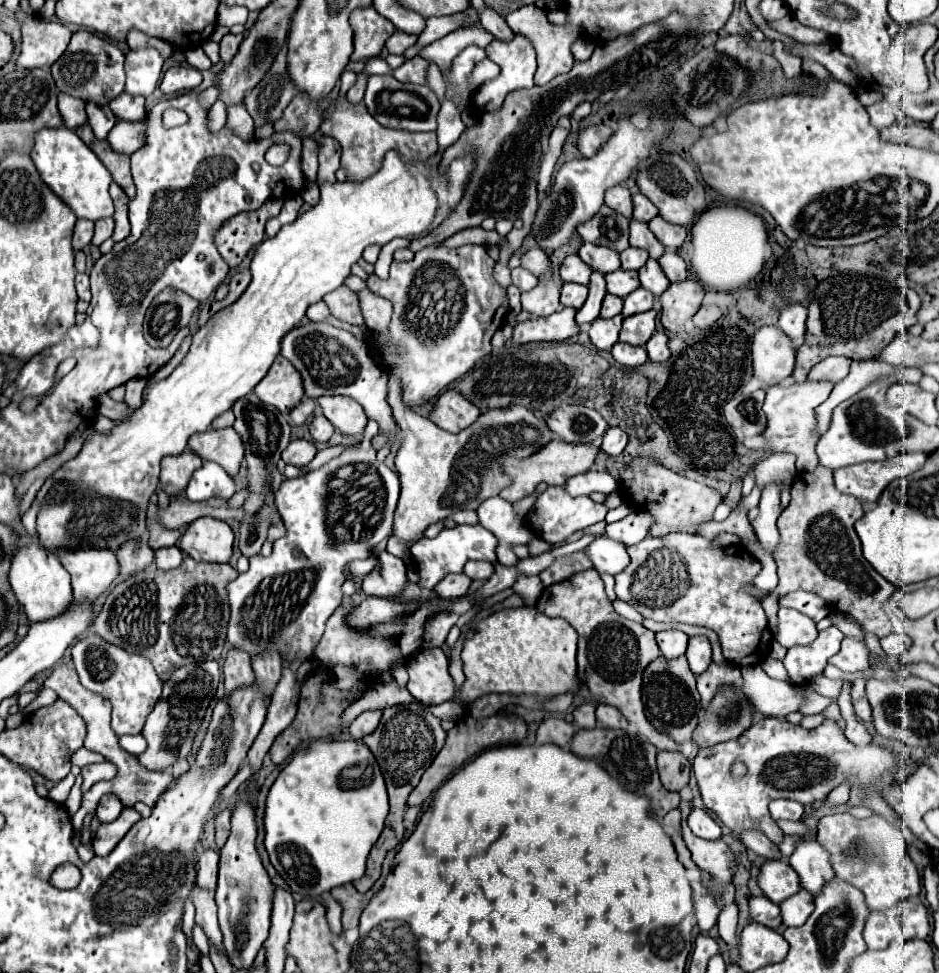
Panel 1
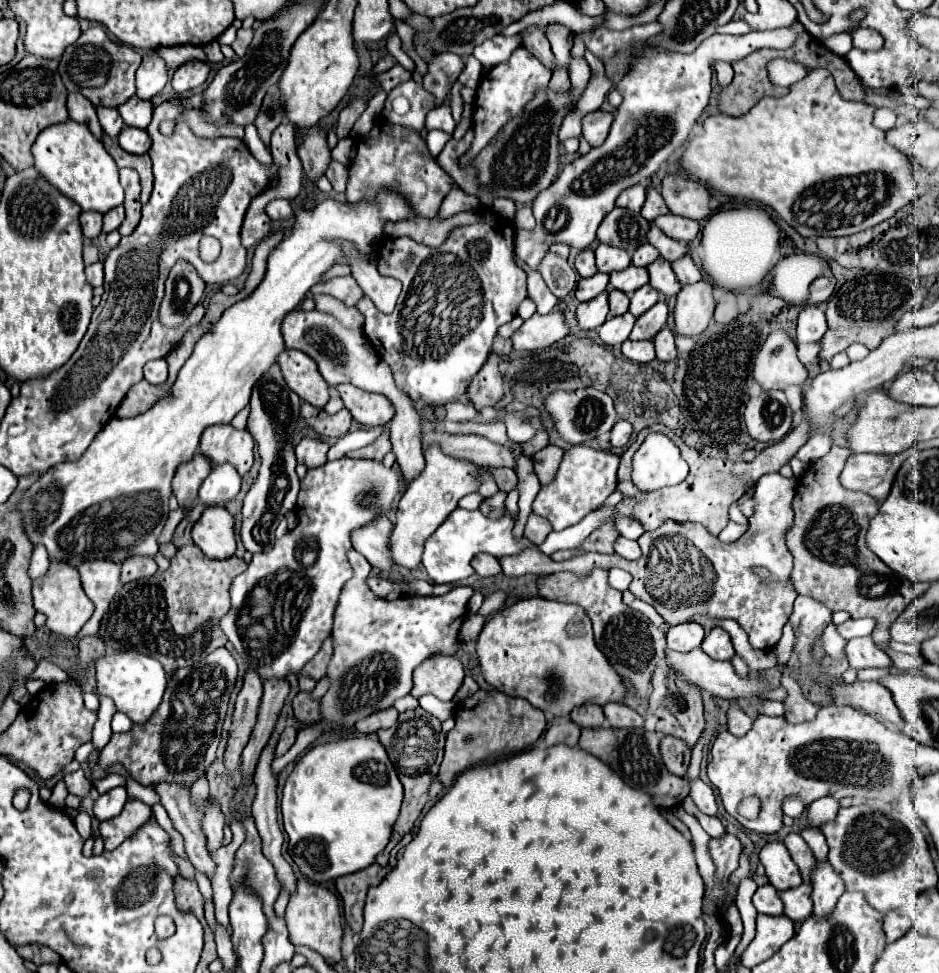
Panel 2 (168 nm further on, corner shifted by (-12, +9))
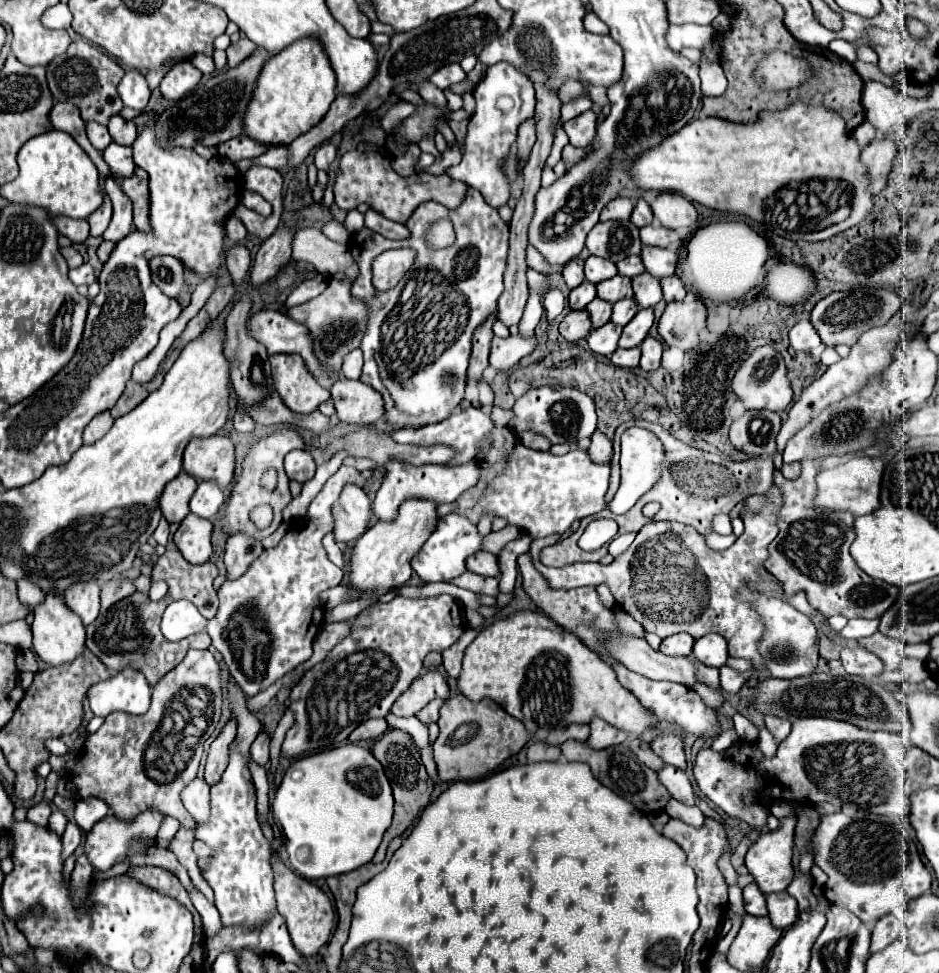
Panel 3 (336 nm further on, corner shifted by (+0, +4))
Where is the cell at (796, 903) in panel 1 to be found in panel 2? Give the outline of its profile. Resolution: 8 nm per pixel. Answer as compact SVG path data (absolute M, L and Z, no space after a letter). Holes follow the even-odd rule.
M800 884L796 888L784 890L780 894L782 902L784 902L784 914L788 918L792 918L794 922L802 922L812 914L812 898L810 898L812 886L810 884Z

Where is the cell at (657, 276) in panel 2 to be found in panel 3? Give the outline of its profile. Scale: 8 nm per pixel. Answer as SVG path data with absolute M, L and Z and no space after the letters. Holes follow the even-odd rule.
M642 273L642 275L634 277L632 287L634 287L634 299L638 301L638 305L642 309L644 307L654 307L662 299L660 281L656 277L650 277L648 273Z

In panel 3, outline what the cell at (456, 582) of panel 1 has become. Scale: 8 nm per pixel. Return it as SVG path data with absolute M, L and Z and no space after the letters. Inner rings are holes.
M476 553L472 557L466 559L466 569L484 577L498 577L500 569L498 569L498 557L492 553Z

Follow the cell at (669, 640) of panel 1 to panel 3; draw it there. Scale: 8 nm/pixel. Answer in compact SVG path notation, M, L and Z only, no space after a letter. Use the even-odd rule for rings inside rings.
M678 633L678 635L670 635L662 639L660 651L664 655L690 655L692 645L694 645L694 639L688 633Z

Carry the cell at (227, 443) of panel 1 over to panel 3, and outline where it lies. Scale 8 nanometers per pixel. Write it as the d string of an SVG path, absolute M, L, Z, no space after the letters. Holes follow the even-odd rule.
M224 435L196 437L184 451L184 471L198 483L216 479L220 487L228 487L234 477L234 467L234 443Z

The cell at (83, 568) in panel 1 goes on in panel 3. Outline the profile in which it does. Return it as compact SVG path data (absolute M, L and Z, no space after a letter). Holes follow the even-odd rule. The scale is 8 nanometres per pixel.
M80 581L64 591L64 603L90 625L100 613L100 585L98 581Z

